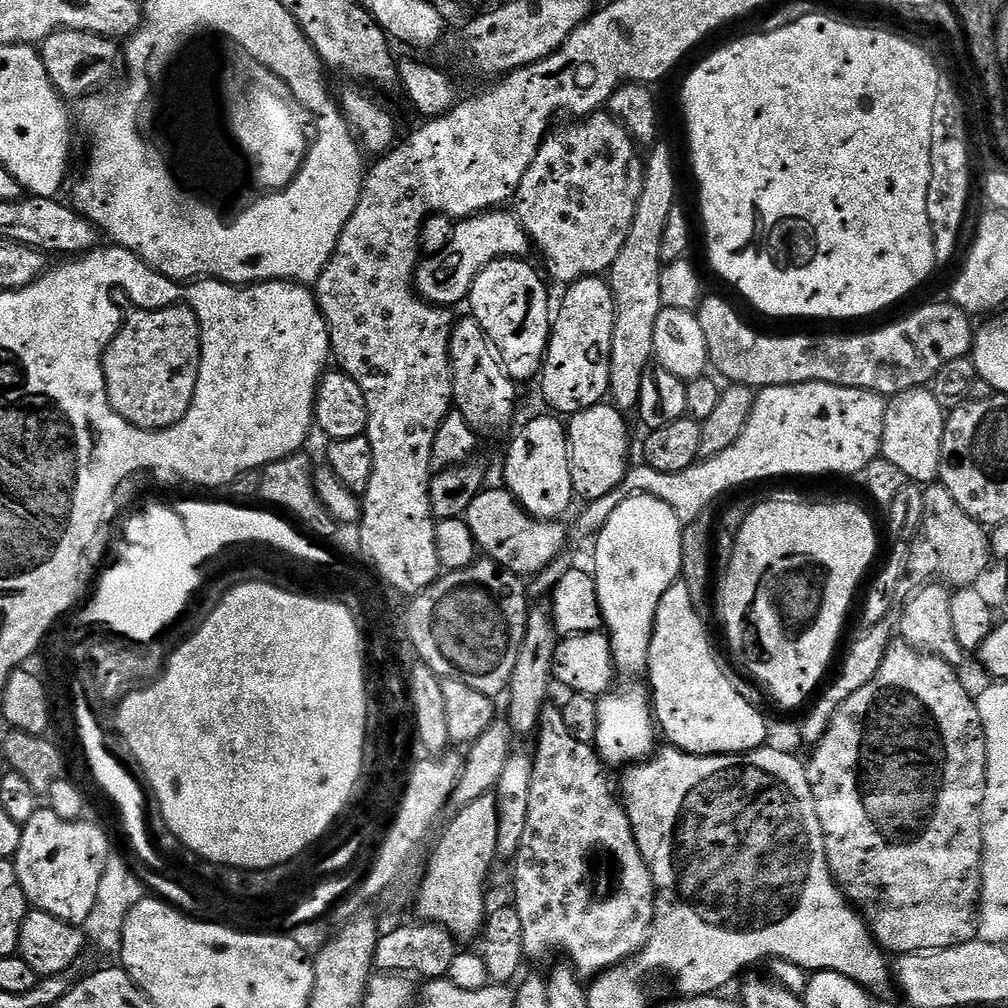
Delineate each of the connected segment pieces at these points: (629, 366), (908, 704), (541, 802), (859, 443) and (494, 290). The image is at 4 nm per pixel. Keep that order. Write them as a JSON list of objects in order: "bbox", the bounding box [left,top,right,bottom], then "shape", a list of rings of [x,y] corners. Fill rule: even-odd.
[{"bbox":[606,142,678,413],"shape":[[[663,142],[651,145],[646,156],[642,194],[638,198],[638,210],[634,210],[634,222],[630,234],[626,234],[626,246],[618,250],[606,279],[612,285],[612,297],[616,303],[614,338],[610,346],[610,382],[608,390],[611,403],[621,412],[631,413],[640,402],[642,374],[654,360],[654,322],[662,307],[660,299],[660,269],[662,234],[670,212],[678,206],[676,200],[676,168],[672,165],[672,152]]]},{"bbox":[807,642,986,954],"shape":[[[893,642],[878,666],[878,674],[862,686],[837,710],[820,743],[811,749],[812,761],[807,761],[808,781],[822,822],[828,868],[840,891],[848,897],[865,924],[872,929],[876,943],[888,954],[929,952],[965,944],[977,939],[980,931],[980,887],[984,879],[984,823],[982,806],[986,798],[986,738],[982,718],[976,709],[973,693],[964,689],[953,665],[942,658],[929,656],[903,642]]]},{"bbox":[512,702,656,978],"shape":[[[549,702],[544,705],[540,712],[540,726],[534,733],[534,741],[536,740],[536,748],[534,747],[534,755],[532,758],[532,781],[530,782],[530,810],[526,810],[526,834],[522,834],[522,842],[518,846],[514,863],[516,869],[512,872],[512,888],[516,891],[516,900],[514,907],[518,910],[518,918],[522,922],[522,942],[524,943],[524,955],[529,961],[544,960],[552,951],[561,952],[562,955],[568,956],[567,963],[575,968],[577,973],[584,978],[595,978],[601,972],[608,971],[618,964],[625,963],[639,953],[644,943],[648,940],[648,932],[652,928],[654,922],[654,914],[656,913],[656,887],[654,886],[654,878],[650,874],[650,870],[646,866],[646,862],[642,858],[642,854],[638,850],[638,842],[632,833],[632,823],[628,817],[628,812],[624,808],[623,803],[618,799],[617,793],[608,785],[608,776],[606,765],[600,759],[600,753],[596,751],[591,743],[588,744],[584,740],[579,740],[572,733],[572,728],[568,725],[568,720],[564,717],[564,712],[560,708],[555,708],[555,703]],[[595,852],[609,852],[616,859],[616,864],[620,867],[620,889],[613,896],[608,896],[605,900],[599,900],[598,897],[592,896],[592,888],[588,885],[588,875],[591,874],[592,868],[588,865],[588,859]]]},{"bbox":[619,382,886,525],"shape":[[[806,382],[805,384],[791,384],[790,386],[770,386],[762,388],[756,392],[756,401],[750,410],[750,418],[746,422],[746,430],[742,430],[742,434],[738,434],[738,439],[734,442],[734,446],[722,450],[722,454],[717,456],[709,456],[701,459],[695,464],[691,464],[686,470],[682,470],[678,474],[662,474],[662,470],[654,470],[654,466],[643,462],[637,463],[638,466],[629,467],[626,478],[620,483],[619,491],[624,496],[653,496],[662,502],[666,502],[666,506],[670,506],[670,510],[674,510],[674,514],[680,519],[681,525],[694,522],[694,518],[698,518],[698,514],[709,511],[719,496],[727,494],[731,488],[740,488],[743,484],[752,484],[755,480],[772,480],[775,476],[852,476],[863,473],[864,469],[870,466],[870,462],[874,462],[881,455],[880,447],[882,446],[882,430],[884,429],[884,409],[886,407],[885,397],[878,395],[870,390],[858,390],[857,388],[847,388],[846,386],[834,386],[826,382]]]},{"bbox":[466,258,554,382],"shape":[[[509,258],[490,262],[474,278],[474,286],[468,294],[466,301],[470,314],[486,330],[486,338],[495,348],[497,356],[508,371],[510,379],[523,382],[523,380],[535,381],[544,367],[544,355],[548,353],[548,337],[552,334],[552,322],[554,319],[554,304],[548,301],[548,288],[545,277],[539,271],[528,265],[529,261],[524,258]]]}]

